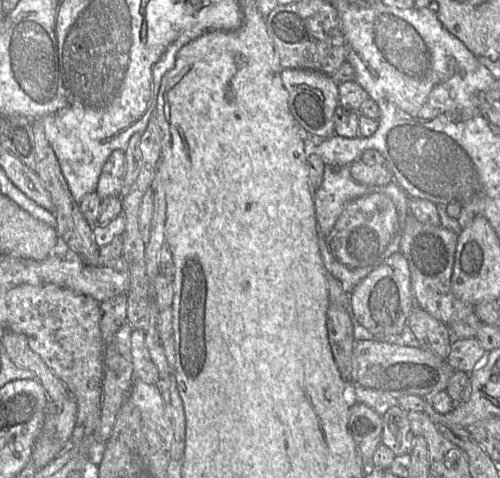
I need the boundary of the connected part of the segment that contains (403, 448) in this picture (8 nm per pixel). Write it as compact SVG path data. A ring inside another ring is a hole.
M399 405L389 408L383 416L381 443L395 456L411 454L414 436L407 412Z

